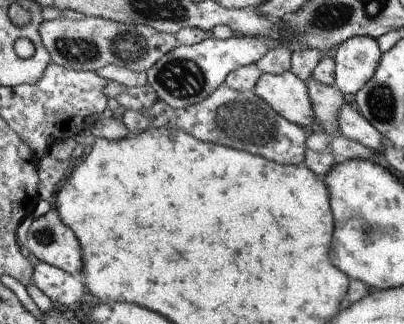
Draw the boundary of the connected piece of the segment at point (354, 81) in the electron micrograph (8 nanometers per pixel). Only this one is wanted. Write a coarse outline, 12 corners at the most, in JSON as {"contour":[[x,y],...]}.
{"contour":[[355,36],[335,51],[335,87],[356,95],[382,53],[373,37]]}

